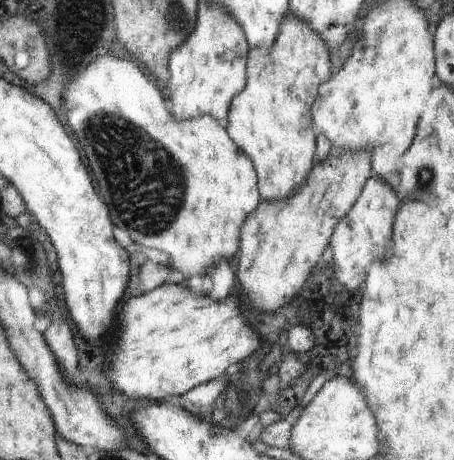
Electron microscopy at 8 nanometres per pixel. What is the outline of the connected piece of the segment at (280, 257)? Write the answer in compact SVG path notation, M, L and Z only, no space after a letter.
M366 150L336 152L326 160L326 164L322 162L318 168L314 168L310 180L306 180L306 186L300 188L292 198L282 202L262 202L262 208L258 208L258 212L246 220L246 228L242 228L242 248L238 250L236 276L253 309L272 314L296 298L312 274L312 268L318 264L320 256L330 244L330 236L336 230L338 222L354 206L365 182L372 175L370 158L370 152Z

